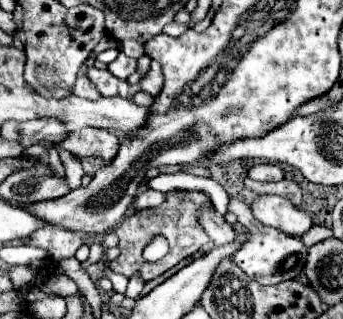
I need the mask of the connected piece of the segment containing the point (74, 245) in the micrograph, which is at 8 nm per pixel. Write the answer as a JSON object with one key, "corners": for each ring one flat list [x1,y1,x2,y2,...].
{"corners":[[47,224,45,228,41,228,35,234,31,234,29,244,45,248,49,252,51,260,59,262,61,258,75,256,75,252,83,244,83,238,77,232,69,232,69,230,63,230,63,228]]}

